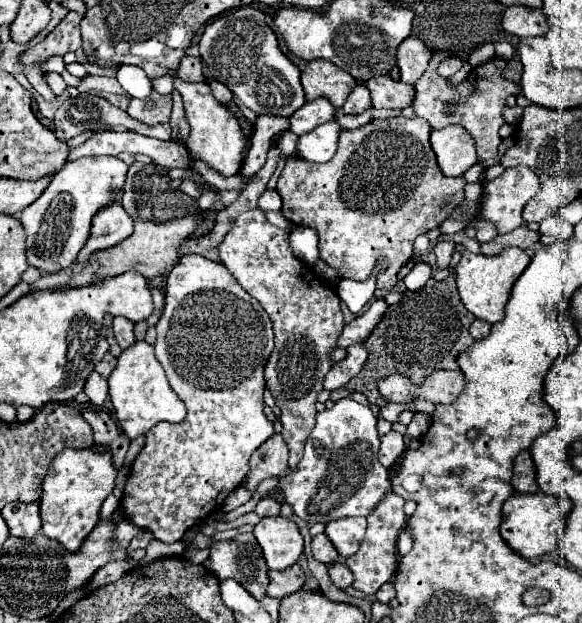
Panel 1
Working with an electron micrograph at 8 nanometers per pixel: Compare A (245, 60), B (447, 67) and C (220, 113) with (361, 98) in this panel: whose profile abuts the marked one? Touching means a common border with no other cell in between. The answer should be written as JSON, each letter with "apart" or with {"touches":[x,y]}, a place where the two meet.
{"A":"apart","B":"apart","C":"apart"}

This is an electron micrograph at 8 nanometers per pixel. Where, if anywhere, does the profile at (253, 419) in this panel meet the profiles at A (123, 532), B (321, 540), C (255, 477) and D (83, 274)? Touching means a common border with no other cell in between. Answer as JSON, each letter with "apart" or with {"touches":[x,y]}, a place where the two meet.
{"A":{"touches":[133,523]},"B":"apart","C":{"touches":[251,454]},"D":{"touches":[174,265]}}

